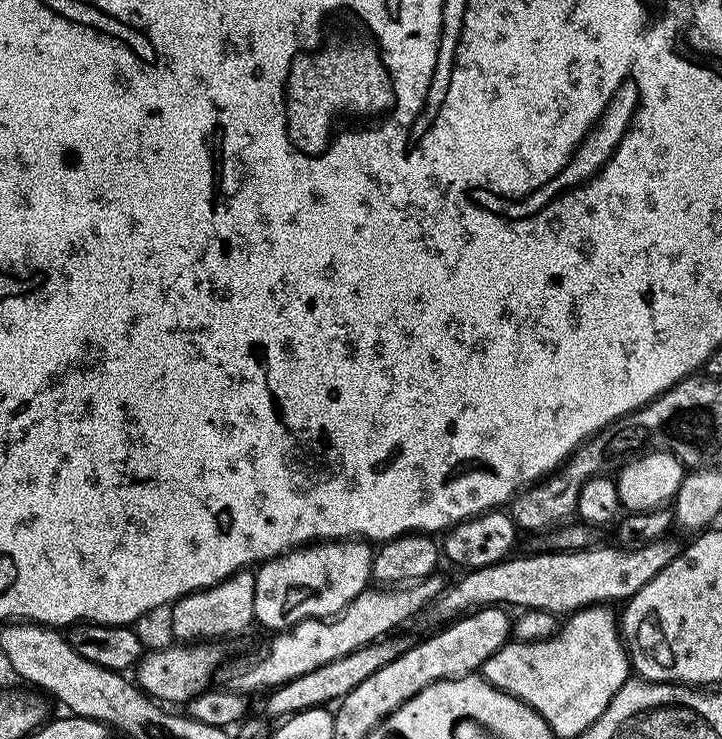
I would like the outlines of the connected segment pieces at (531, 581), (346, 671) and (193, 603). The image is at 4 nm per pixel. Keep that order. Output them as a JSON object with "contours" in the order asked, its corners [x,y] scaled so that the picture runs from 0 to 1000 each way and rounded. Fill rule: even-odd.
{"contours":[[[[916,728],[885,739],[820,740],[742,747],[738,752],[715,750],[688,763],[666,762],[666,769],[659,769],[655,774],[634,781],[627,790],[625,786],[609,801],[608,809],[598,813],[596,828],[600,828],[609,838],[609,842],[623,842],[658,824],[677,820],[711,817],[715,825],[738,823],[740,825],[756,825],[771,831],[791,831],[799,828],[802,823],[819,823],[821,817],[846,819],[849,816],[846,812],[868,815],[878,804],[884,804],[884,798],[889,798],[889,793],[895,793],[895,788],[900,788],[900,782],[906,782],[906,777],[911,777],[911,771],[921,769],[935,755],[939,746],[939,736],[936,737],[931,728]]],[[[539,858],[532,861],[526,866],[512,869],[496,880],[479,885],[479,890],[452,896],[452,901],[440,901],[440,907],[429,907],[429,912],[418,912],[385,931],[375,932],[364,943],[364,946],[367,945],[367,966],[364,965],[364,968],[367,970],[398,972],[406,969],[409,963],[417,963],[425,958],[440,958],[456,954],[458,950],[475,947],[479,939],[485,939],[485,934],[490,934],[490,928],[496,928],[496,923],[501,923],[507,917],[512,917],[512,912],[529,907],[529,901],[540,901],[540,896],[546,896],[546,890],[562,885],[562,880],[571,877],[572,862],[554,859]],[[457,947],[460,949],[456,950]]],[[[334,771],[296,793],[265,801],[251,812],[242,812],[231,829],[233,844],[238,848],[237,865],[244,869],[310,869],[314,867],[314,861],[335,859],[343,848],[350,848],[355,836],[353,797],[353,773]]]]}

